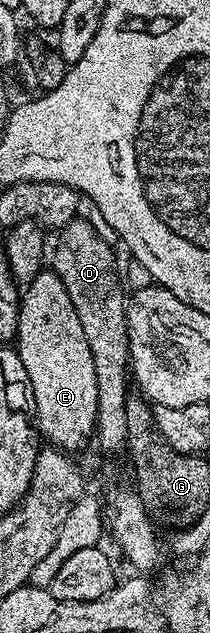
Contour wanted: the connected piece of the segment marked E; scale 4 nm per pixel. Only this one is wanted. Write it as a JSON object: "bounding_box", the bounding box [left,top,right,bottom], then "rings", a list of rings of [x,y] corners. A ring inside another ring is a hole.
{"bounding_box":[17,269,97,452],"rings":[[[42,269],[24,287],[17,308],[17,355],[27,368],[27,380],[31,391],[31,406],[35,411],[35,425],[40,437],[45,438],[50,447],[66,452],[81,450],[94,437],[97,428],[97,381],[95,380],[95,360],[91,360],[91,348],[87,348],[87,336],[83,336],[83,324],[75,316],[75,304],[63,288],[63,280],[52,269]]]}

